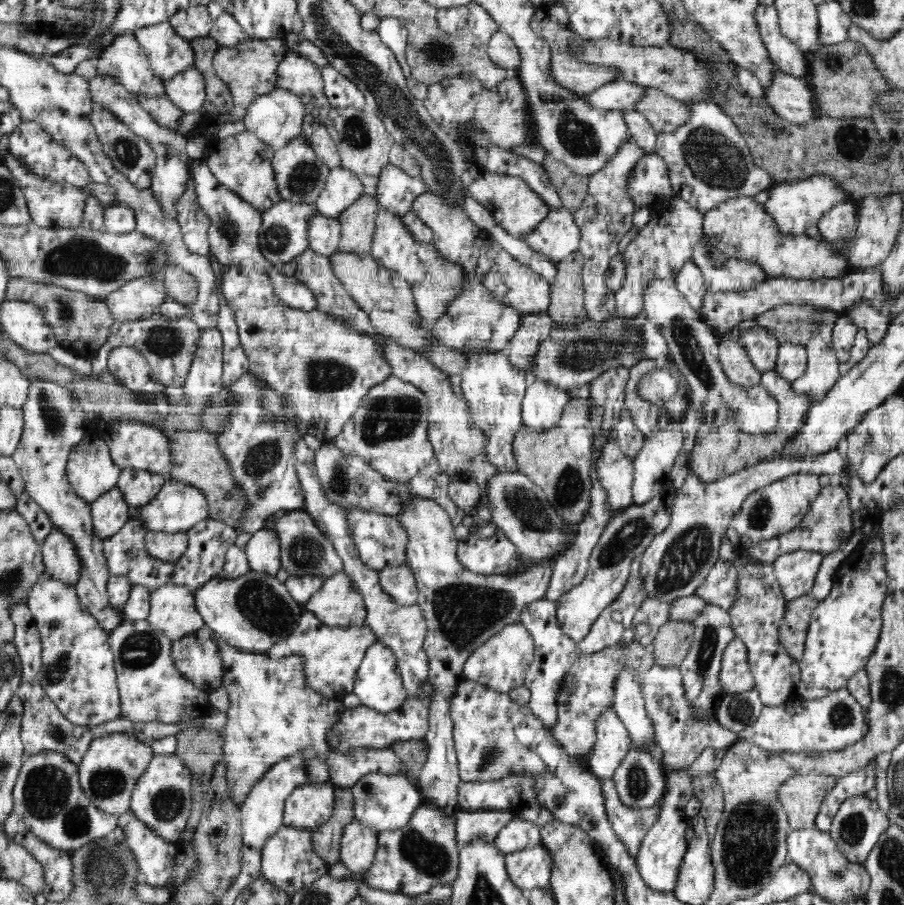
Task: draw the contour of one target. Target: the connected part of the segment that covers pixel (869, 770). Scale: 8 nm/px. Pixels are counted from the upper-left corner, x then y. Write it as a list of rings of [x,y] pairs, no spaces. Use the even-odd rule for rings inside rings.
[[[874,758],[861,771],[852,771],[848,775],[837,778],[835,787],[822,801],[816,816],[815,827],[818,830],[821,832],[830,831],[834,816],[847,798],[866,795],[869,790],[875,788],[874,768],[876,768],[876,764],[876,758]]]

